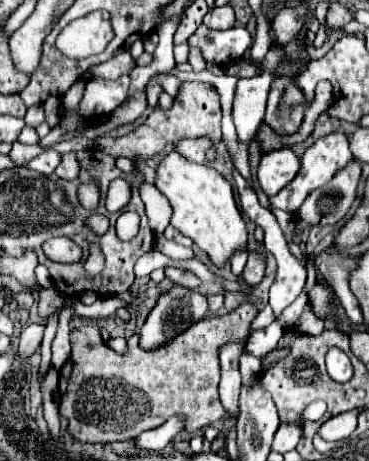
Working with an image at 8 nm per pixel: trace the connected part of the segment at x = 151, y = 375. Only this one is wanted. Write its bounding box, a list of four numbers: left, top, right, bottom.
[59,301,259,443]

